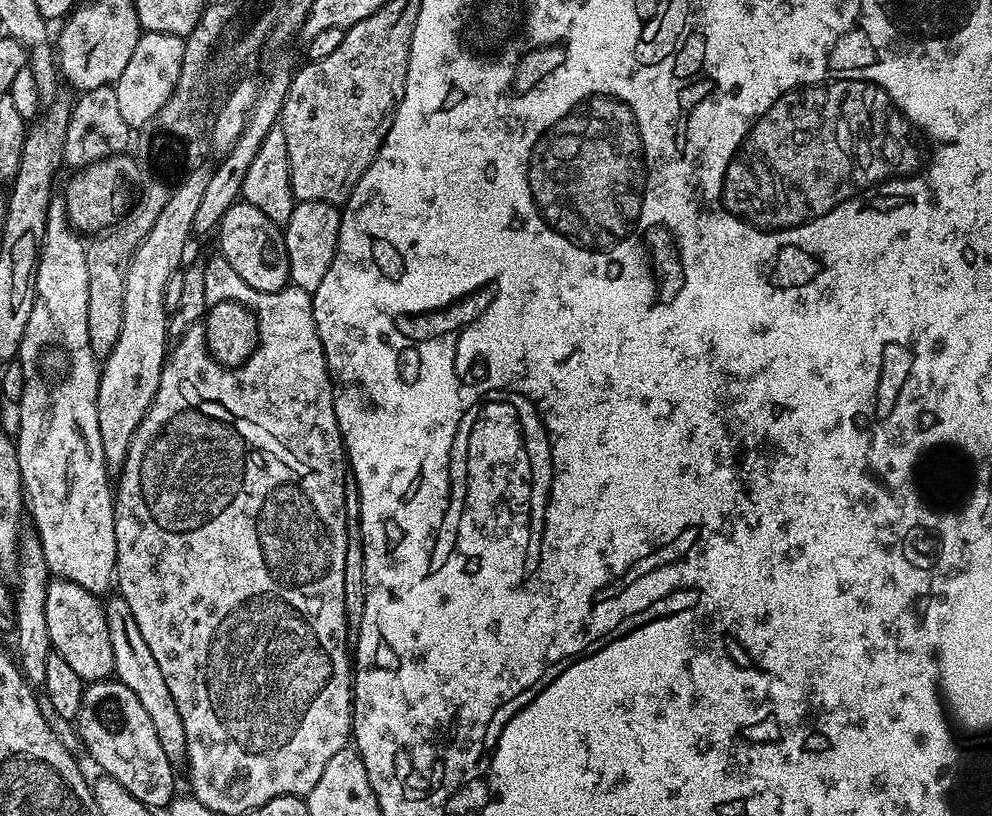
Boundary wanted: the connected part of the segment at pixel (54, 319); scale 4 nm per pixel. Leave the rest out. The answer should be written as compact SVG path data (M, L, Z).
M56 198L48 207L46 234L36 260L36 301L19 346L18 361L22 366L25 384L18 403L20 429L14 432L14 443L26 512L30 520L32 516L36 523L34 532L40 539L49 573L82 586L87 592L104 594L109 591L108 587L113 587L116 574L116 506L110 480L108 484L110 469L104 462L102 438L98 434L96 403L101 365L90 346L87 305L86 244L81 233L69 222L63 199Z

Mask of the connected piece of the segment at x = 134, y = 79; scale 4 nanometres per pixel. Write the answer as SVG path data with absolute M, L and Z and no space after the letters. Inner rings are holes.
M144 32L138 46L134 46L134 54L130 54L130 62L126 62L126 70L122 70L122 78L118 78L114 85L122 122L126 122L129 129L151 125L158 110L162 110L170 94L174 94L174 86L178 86L178 78L182 74L184 41L185 37L174 34Z

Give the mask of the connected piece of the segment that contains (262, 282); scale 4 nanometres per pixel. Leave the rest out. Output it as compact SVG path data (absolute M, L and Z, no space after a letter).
M243 202L232 204L220 220L218 229L220 235L219 255L250 286L259 292L280 292L289 287L288 259L284 245L284 233L281 225L270 222L258 206L250 206Z

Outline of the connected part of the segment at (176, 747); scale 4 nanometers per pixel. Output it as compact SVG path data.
M119 594L109 595L107 599L102 605L106 614L106 626L110 630L110 646L114 646L115 679L126 686L126 690L132 691L134 698L138 698L142 705L142 710L146 710L158 734L158 743L169 762L174 766L183 765L186 760L186 730L182 727L178 706L174 706L174 697L166 686L166 678L162 678L162 670L158 670L158 662L154 662L154 654L150 654L150 646L146 646L146 638L142 638L142 630L138 630L138 622L134 622L130 606L126 606Z

